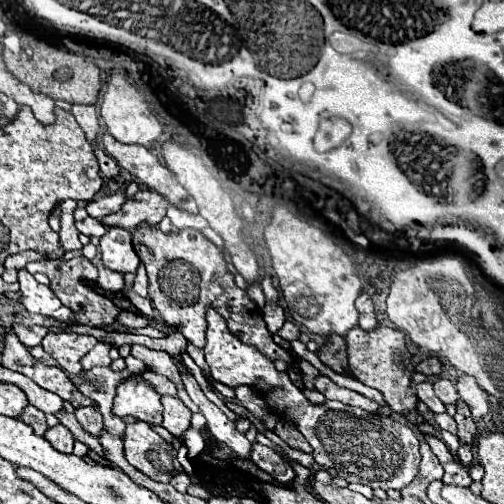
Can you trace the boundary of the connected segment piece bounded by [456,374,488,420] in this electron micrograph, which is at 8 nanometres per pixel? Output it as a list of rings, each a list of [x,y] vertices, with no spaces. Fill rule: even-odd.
[[[460,376],[456,380],[456,390],[460,394],[460,398],[468,404],[468,408],[472,410],[472,418],[478,420],[488,412],[488,394],[476,384],[476,380],[472,376]]]

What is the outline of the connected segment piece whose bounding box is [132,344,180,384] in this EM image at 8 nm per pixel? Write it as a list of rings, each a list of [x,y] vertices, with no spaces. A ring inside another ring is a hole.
[[[132,346],[132,356],[142,360],[146,366],[152,366],[154,372],[160,372],[164,374],[166,378],[170,378],[172,382],[180,384],[180,374],[178,374],[178,368],[172,364],[170,356],[166,352],[154,352],[146,346]]]

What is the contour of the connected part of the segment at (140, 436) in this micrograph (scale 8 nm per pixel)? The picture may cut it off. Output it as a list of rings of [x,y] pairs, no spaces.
[[[146,422],[126,426],[124,454],[136,470],[156,482],[170,482],[170,478],[182,470],[172,444],[158,436]]]

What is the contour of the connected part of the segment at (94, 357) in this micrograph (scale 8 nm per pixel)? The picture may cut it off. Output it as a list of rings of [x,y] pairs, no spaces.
[[[98,342],[84,358],[82,358],[82,366],[84,366],[84,370],[90,370],[90,368],[94,368],[94,366],[110,366],[110,362],[112,362],[112,358],[110,358],[110,344],[106,344],[106,342]]]

